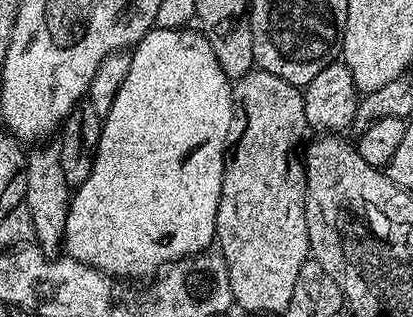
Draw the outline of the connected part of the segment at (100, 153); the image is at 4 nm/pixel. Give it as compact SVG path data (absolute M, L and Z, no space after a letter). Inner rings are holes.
M152 28L130 51L129 76L125 76L125 84L121 84L121 88L117 92L117 100L113 100L113 108L109 108L109 112L103 118L101 140L95 149L95 159L93 168L89 172L89 180L85 180L85 184L74 187L71 195L71 207L69 216L65 220L65 236L63 237L66 257L77 260L86 266L97 268L102 274L109 274L120 280L147 277L150 279L170 266L172 262L179 262L193 254L204 253L210 247L207 245L215 242L215 221L217 220L217 204L221 200L223 164L229 150L227 133L231 130L233 86L221 68L221 64L217 64L217 56L209 44L207 34L198 33L194 34L191 28L181 30Z

